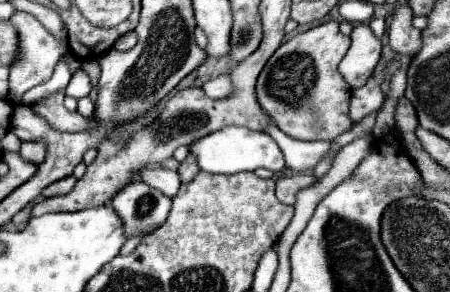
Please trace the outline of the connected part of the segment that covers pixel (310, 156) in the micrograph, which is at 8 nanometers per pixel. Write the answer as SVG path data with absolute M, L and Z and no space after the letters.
M268 124L268 128L264 130L266 134L270 134L284 158L286 158L286 167L291 170L297 170L297 166L302 166L302 170L312 170L332 148L334 148L334 142L300 142L300 140L294 140L290 136L286 136L278 126L274 124Z

